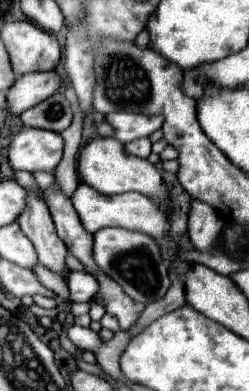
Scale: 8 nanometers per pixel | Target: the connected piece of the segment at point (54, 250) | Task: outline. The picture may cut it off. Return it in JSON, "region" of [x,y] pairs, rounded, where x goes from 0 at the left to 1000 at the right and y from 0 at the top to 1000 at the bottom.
{"region":[[[112,491],[112,532],[72,552],[72,573],[88,593],[120,609],[145,634],[153,670],[265,711],[257,660],[273,650],[265,624],[233,609],[209,552],[169,512],[153,512],[129,491]]]}

